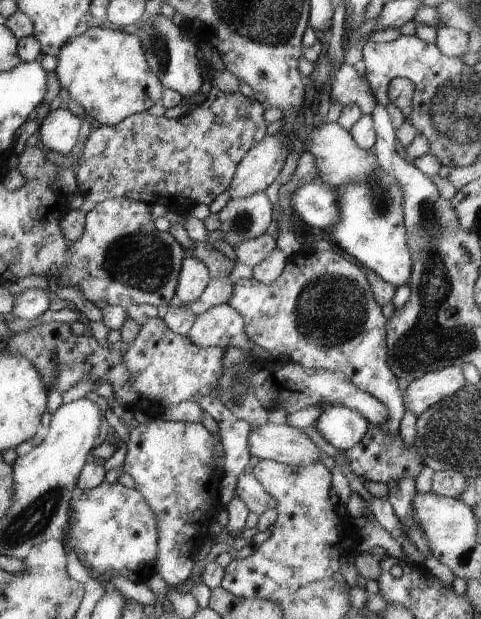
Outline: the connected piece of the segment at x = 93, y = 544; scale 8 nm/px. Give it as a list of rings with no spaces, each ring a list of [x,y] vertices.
[[[106,480],[91,489],[75,488],[70,524],[62,541],[68,551],[76,552],[93,579],[121,576],[133,583],[146,583],[155,574],[159,529],[153,511],[139,491]]]

